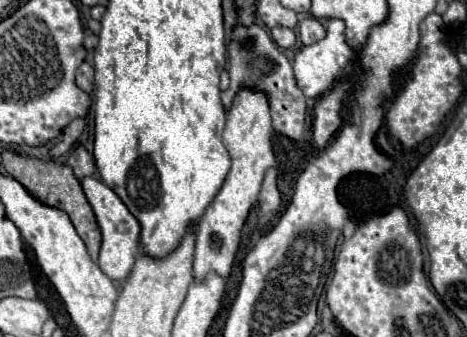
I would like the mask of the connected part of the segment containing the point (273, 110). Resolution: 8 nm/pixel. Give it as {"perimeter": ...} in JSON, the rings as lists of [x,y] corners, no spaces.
{"perimeter":[[[258,23],[248,25],[234,25],[228,45],[228,61],[230,61],[230,87],[222,91],[222,105],[228,111],[232,107],[234,95],[240,89],[260,91],[268,97],[270,115],[272,115],[272,129],[284,137],[294,141],[302,139],[304,131],[304,115],[306,115],[306,97],[298,89],[292,77],[290,61],[280,53],[278,45],[270,39],[266,29]]]}

